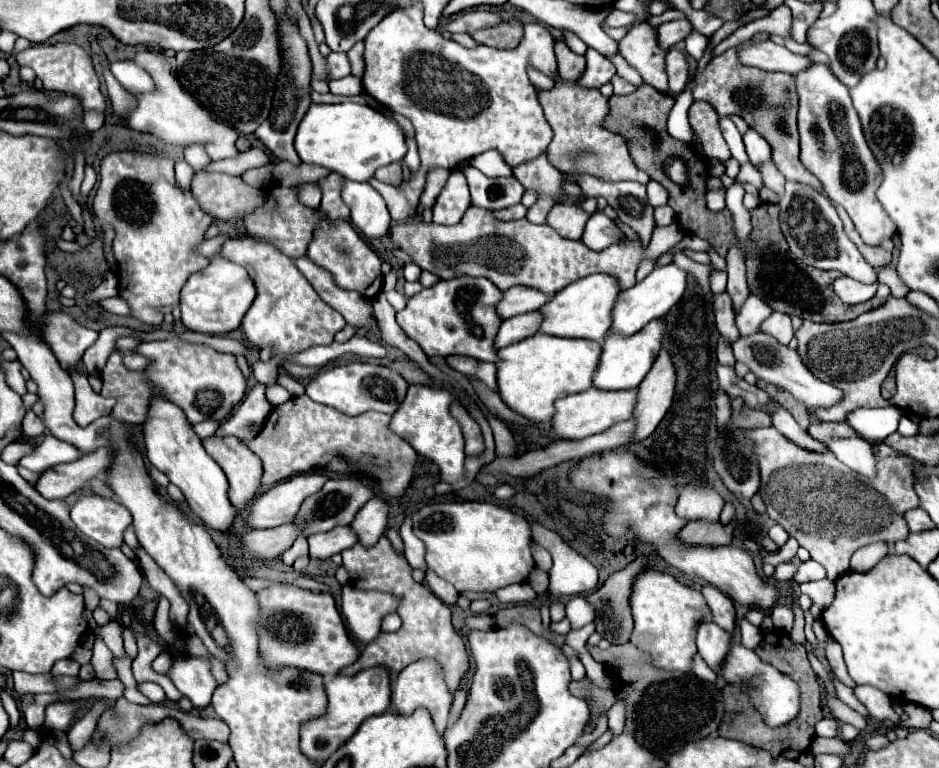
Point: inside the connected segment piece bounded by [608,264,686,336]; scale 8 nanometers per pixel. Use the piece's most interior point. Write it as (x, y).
(653, 297)

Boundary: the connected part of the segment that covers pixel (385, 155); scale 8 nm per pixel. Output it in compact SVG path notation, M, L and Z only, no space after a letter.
M352 102L312 104L298 126L294 148L304 164L316 164L348 180L360 182L370 180L376 168L400 162L406 154L404 132L394 120L388 120L370 106Z

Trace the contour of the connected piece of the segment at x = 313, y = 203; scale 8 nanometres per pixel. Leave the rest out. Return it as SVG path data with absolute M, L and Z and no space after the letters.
M298 184L298 186L294 186L294 190L296 190L298 200L300 200L304 206L318 210L320 198L322 198L322 192L320 192L318 184Z

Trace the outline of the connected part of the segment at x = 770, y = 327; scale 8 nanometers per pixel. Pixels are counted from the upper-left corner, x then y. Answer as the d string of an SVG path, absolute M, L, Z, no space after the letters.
M772 312L772 316L768 316L768 318L760 324L760 332L774 336L774 338L778 340L778 344L782 344L782 346L790 344L792 336L794 336L790 318L788 318L786 314L782 314L782 312Z

